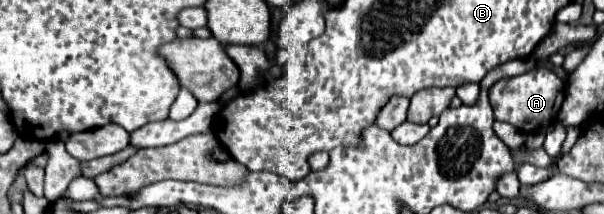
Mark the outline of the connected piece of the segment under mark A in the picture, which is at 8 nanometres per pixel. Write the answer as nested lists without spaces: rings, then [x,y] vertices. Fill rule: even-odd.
[[[534,67],[524,75],[500,79],[490,89],[490,105],[494,109],[496,121],[506,121],[526,133],[532,133],[538,127],[548,127],[552,121],[556,121],[562,103],[564,103],[564,81],[548,67]]]

